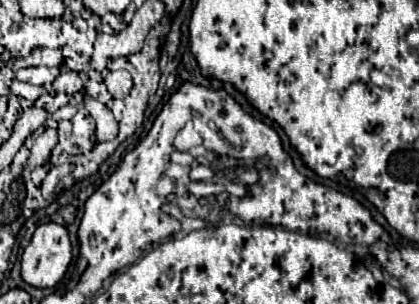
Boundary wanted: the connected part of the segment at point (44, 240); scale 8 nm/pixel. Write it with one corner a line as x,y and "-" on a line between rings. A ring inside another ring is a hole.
55,221
35,229
21,257
21,277
33,287
55,287
71,263
71,241
65,225

